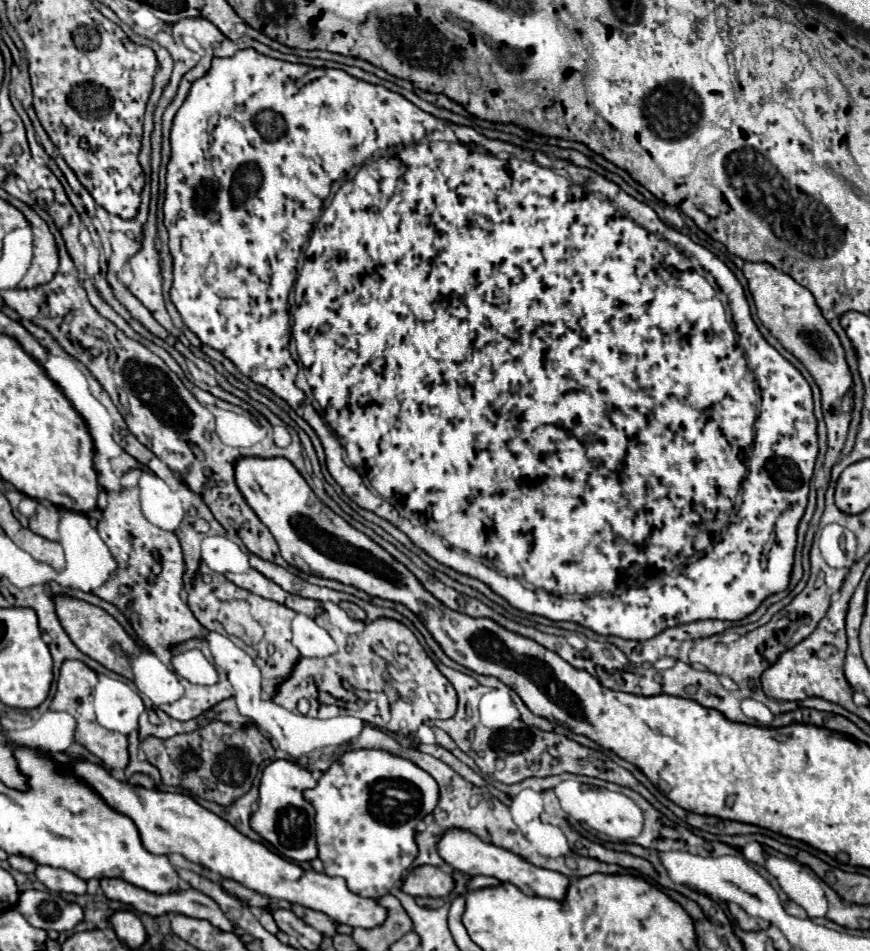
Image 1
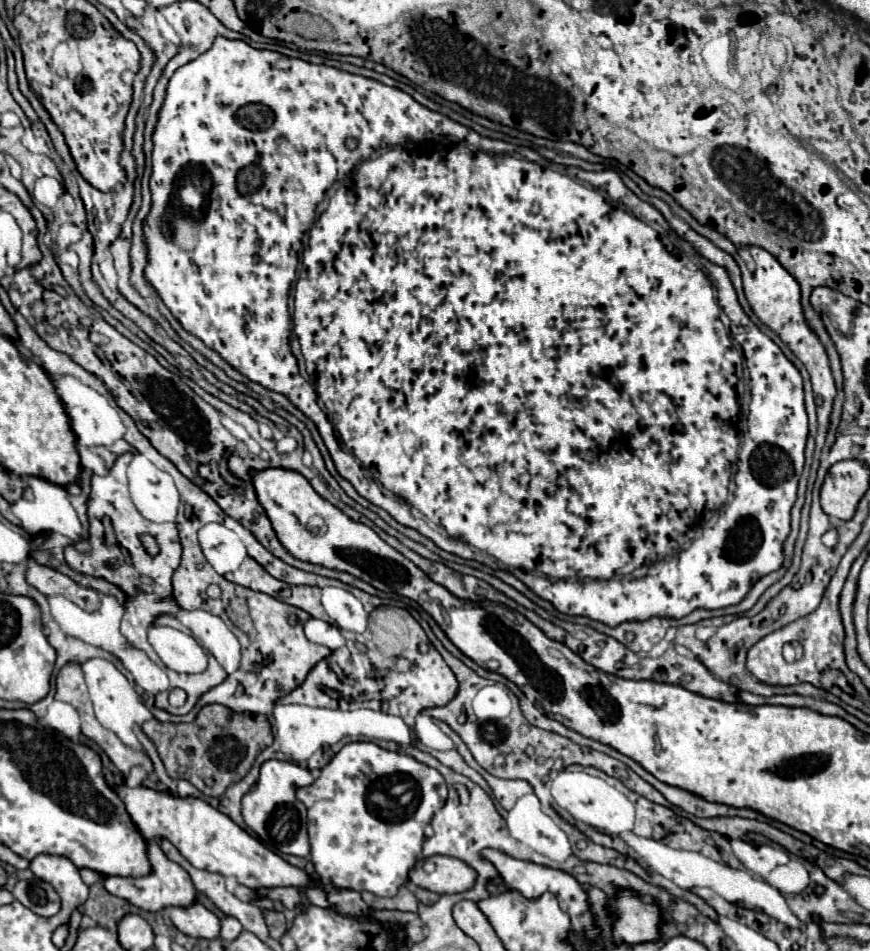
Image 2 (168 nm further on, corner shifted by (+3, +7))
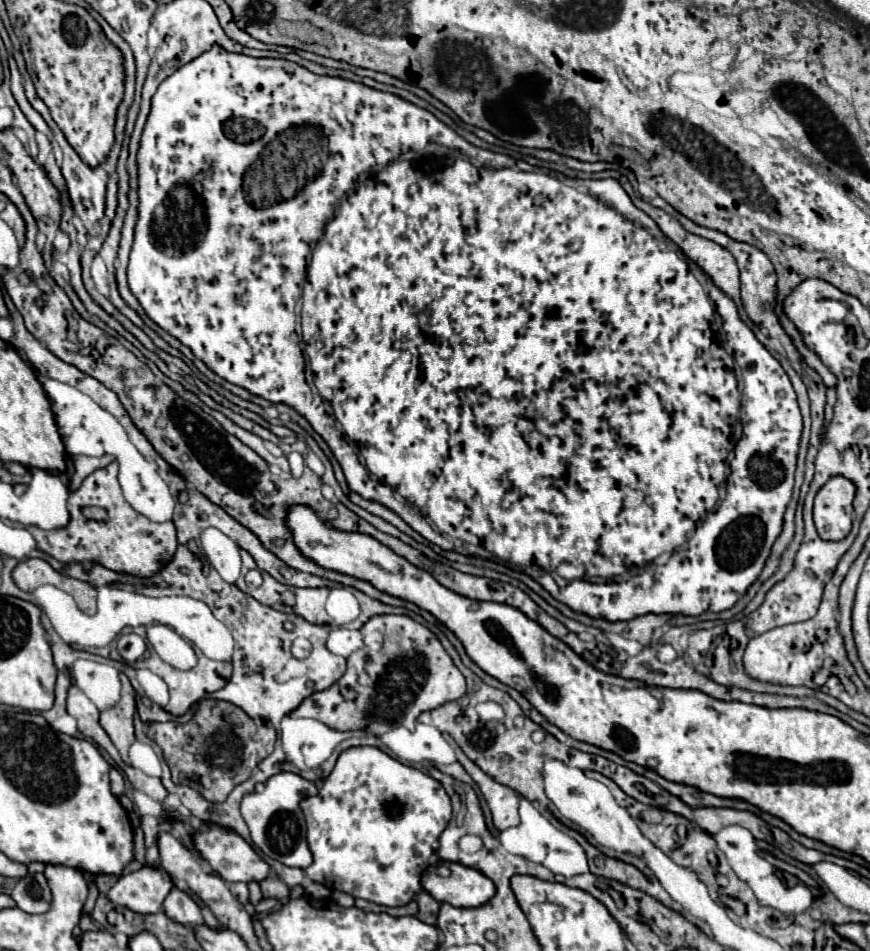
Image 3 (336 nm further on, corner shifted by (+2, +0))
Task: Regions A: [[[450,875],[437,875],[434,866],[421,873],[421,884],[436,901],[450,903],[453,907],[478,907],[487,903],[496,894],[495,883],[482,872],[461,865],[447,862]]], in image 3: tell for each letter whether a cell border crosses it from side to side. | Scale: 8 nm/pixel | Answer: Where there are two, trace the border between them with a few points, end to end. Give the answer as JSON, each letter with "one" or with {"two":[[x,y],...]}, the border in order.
{"A":"one"}

